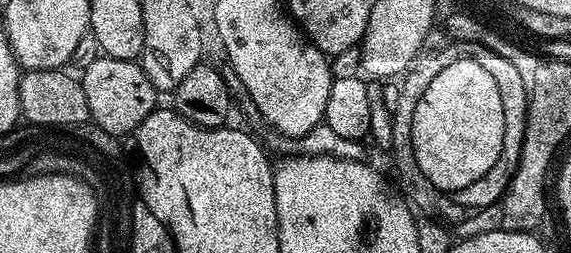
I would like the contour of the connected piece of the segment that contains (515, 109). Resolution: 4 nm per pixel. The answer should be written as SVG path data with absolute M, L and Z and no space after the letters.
M456 40L452 43L442 44L440 48L441 61L455 63L453 57L459 57L460 59L471 59L474 63L480 63L480 65L495 78L495 83L499 87L499 95L503 99L503 119L505 120L503 151L499 151L499 159L495 163L495 167L491 167L491 171L487 171L487 175L475 179L475 183L458 189L455 193L455 200L464 207L466 211L489 209L492 205L494 208L494 206L500 202L501 198L505 196L507 187L515 175L517 164L521 158L521 148L523 147L523 139L525 138L527 103L529 102L527 99L527 91L523 85L522 77L519 76L519 71L515 71L515 66L497 54L495 50L489 50L478 42Z

